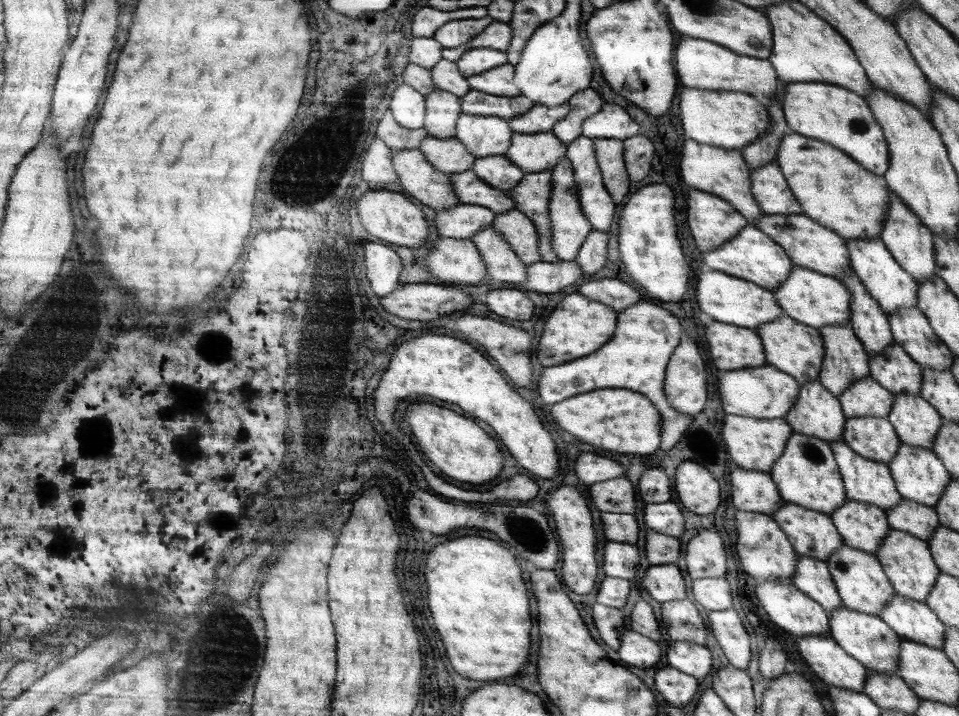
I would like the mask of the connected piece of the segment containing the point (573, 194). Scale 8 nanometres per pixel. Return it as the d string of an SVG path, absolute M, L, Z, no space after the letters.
M564 157L552 170L552 192L548 213L550 217L550 231L552 232L552 249L556 252L559 261L573 261L577 256L577 251L583 244L587 235L592 231L592 224L588 218L581 214L580 204L578 203L578 188L574 179L572 162Z

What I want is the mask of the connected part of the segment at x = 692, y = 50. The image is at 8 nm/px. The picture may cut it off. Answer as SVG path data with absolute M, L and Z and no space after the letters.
M679 36L677 44L676 72L683 87L697 90L727 92L744 92L745 94L761 94L765 98L775 98L783 84L777 86L777 76L773 66L767 60L757 60L749 56L733 54L727 48L715 46L713 41L695 40L687 36Z

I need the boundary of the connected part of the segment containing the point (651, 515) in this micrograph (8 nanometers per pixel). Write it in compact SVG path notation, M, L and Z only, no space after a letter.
M673 502L663 504L647 504L643 508L643 522L653 530L664 536L679 539L683 534L683 516Z

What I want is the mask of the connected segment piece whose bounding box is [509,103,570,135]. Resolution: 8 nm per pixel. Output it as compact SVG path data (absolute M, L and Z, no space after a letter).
M563 103L555 108L534 106L529 112L513 118L513 122L509 122L509 124L511 128L517 128L513 132L537 135L551 131L555 122L560 122L561 119L564 119L569 111L570 106L568 103Z

